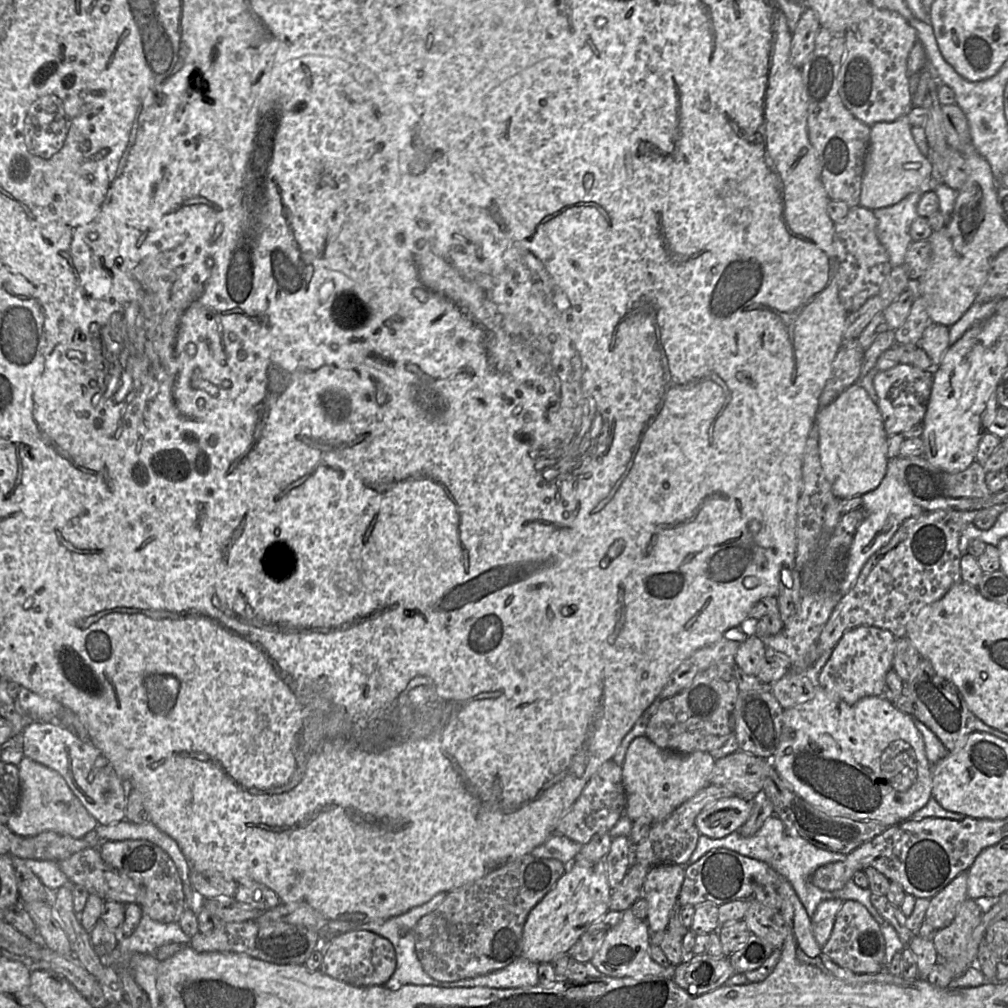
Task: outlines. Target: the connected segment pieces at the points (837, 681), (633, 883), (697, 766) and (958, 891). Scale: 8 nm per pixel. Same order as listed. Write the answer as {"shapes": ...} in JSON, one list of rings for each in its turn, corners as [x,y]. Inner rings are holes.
{"shapes":[[[[858,626],[844,633],[817,677],[817,684],[848,704],[870,696],[883,696],[885,678],[894,658],[896,638],[885,629]]],[[[637,862],[629,868],[621,883],[611,891],[610,910],[624,912],[642,897],[642,886],[650,867]]],[[[646,736],[635,738],[628,747],[622,764],[622,780],[626,792],[625,814],[632,820],[641,816],[651,817],[654,822],[667,818],[677,807],[693,797],[701,789],[710,785],[710,776],[715,766],[715,759],[708,752],[696,751],[682,754],[655,745]]],[[[966,871],[956,876],[930,899],[924,920],[936,930],[949,926],[954,920],[960,905],[967,898]]]]}

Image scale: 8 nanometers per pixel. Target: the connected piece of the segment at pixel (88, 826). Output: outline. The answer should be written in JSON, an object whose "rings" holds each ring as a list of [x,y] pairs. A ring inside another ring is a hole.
{"rings":[[[23,756],[19,768],[20,796],[17,808],[7,821],[7,827],[21,837],[53,831],[63,836],[83,838],[98,826],[64,778],[55,770]]]}

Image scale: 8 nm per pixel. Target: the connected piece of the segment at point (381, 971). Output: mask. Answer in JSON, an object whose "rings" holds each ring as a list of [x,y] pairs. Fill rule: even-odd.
{"rings":[[[349,931],[330,942],[321,963],[320,971],[347,984],[368,987],[383,986],[396,970],[394,946],[386,938],[370,931]]]}

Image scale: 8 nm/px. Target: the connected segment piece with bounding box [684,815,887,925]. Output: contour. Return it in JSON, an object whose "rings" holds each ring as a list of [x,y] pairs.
{"rings":[[[775,815],[769,817],[761,829],[752,837],[744,838],[739,834],[739,831],[735,831],[720,839],[712,839],[700,834],[696,848],[684,867],[696,862],[710,850],[717,848],[726,848],[735,851],[743,856],[762,861],[770,866],[774,871],[790,882],[810,918],[814,915],[817,906],[822,901],[831,899],[841,901],[854,900],[861,903],[879,925],[887,923],[872,905],[870,901],[871,891],[867,888],[860,888],[854,883],[853,879],[850,879],[842,889],[835,891],[825,891],[814,886],[811,882],[811,877],[819,867],[842,861],[847,855],[827,852],[813,846],[801,838],[794,828],[786,828],[783,821]]]}

